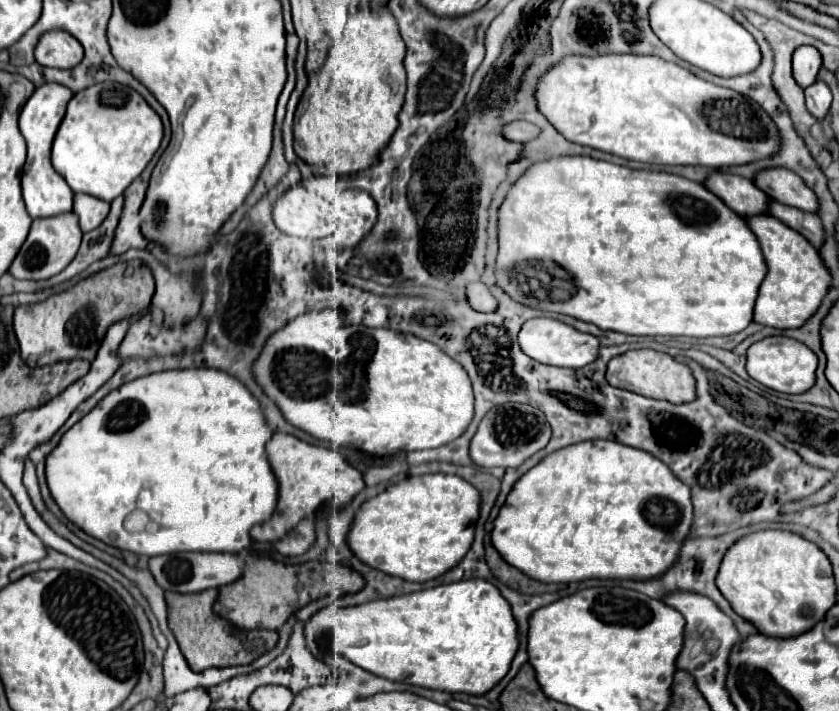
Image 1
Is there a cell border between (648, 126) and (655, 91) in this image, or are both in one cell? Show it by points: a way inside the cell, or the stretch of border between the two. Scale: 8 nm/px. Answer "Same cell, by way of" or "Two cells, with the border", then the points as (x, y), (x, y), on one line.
Same cell, by way of (655, 109)

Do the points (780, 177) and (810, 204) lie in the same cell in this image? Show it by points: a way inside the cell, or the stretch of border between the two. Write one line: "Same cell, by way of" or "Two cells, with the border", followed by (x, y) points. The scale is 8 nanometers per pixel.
Same cell, by way of (797, 200)

